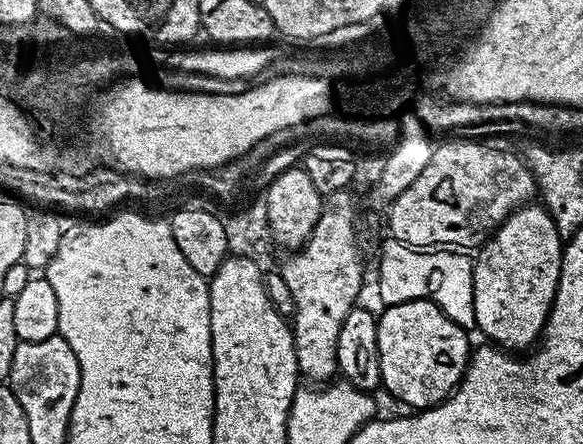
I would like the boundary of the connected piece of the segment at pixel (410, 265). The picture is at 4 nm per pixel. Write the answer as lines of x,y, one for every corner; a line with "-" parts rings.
388,238
379,255
380,304
404,303
410,299
427,299
435,303
458,327
475,327
473,309
473,263
455,249
416,249

